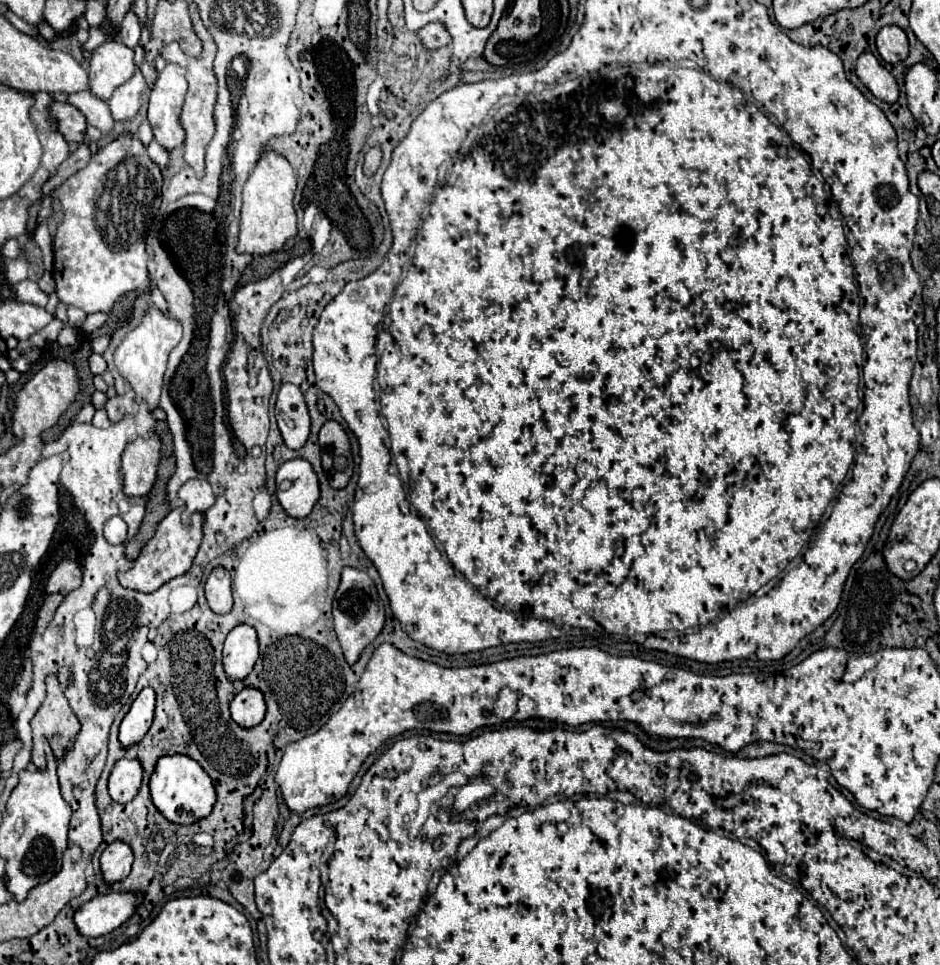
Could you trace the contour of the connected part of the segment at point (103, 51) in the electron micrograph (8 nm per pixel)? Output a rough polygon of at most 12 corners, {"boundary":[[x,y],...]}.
{"boundary":[[119,41],[97,47],[89,89],[101,101],[135,73],[133,49]]}

